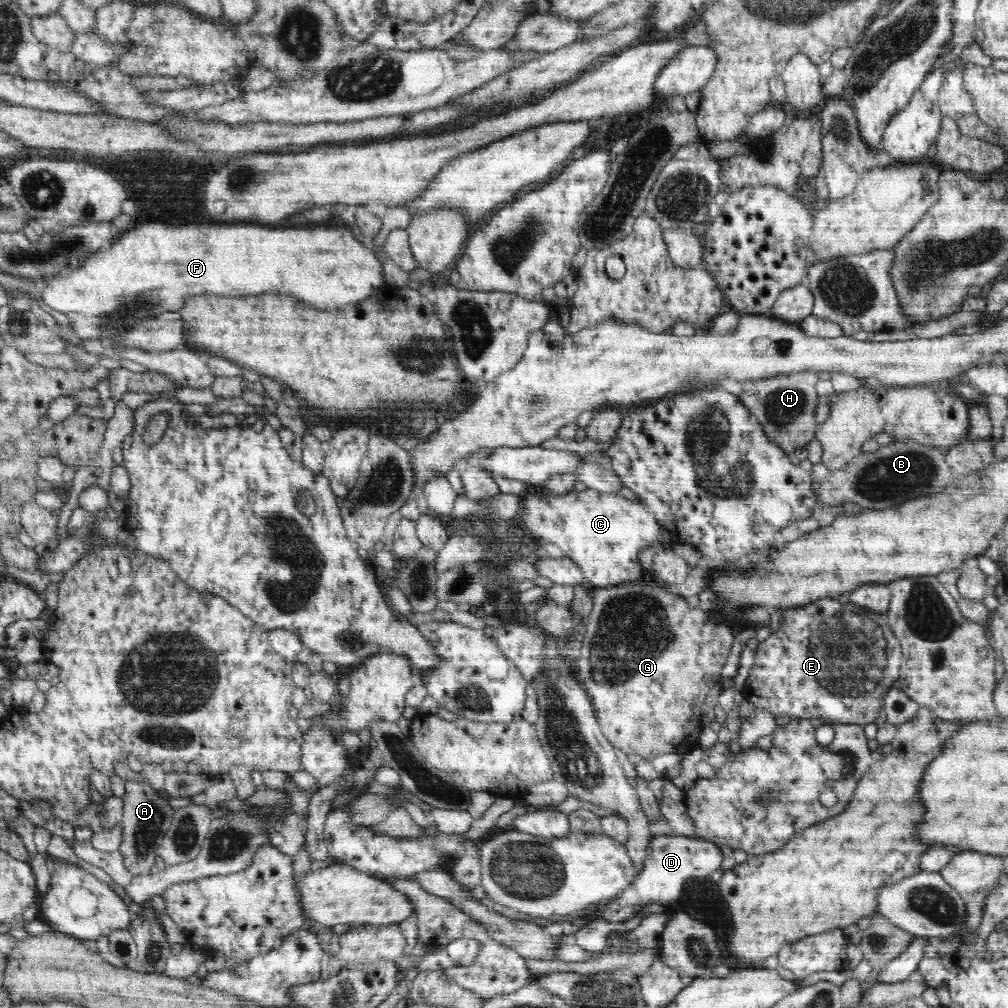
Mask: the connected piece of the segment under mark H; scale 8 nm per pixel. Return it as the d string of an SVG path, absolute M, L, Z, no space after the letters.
M804 371L792 374L778 374L762 380L746 380L741 382L740 402L758 419L763 426L764 434L786 453L804 448L815 438L818 424L815 419L816 405L819 396L816 393L818 373Z

